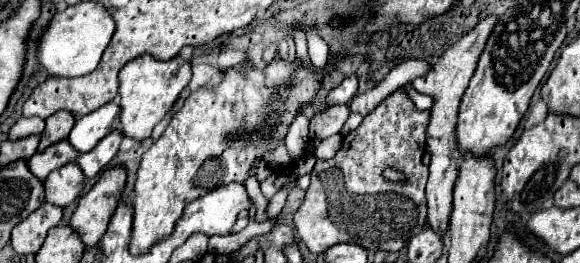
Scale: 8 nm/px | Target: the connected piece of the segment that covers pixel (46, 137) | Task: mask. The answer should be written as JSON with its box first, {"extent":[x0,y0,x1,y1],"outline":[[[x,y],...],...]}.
{"extent":[38,111,76,151],"outline":[[[60,111],[60,113],[54,113],[52,117],[48,117],[38,151],[44,151],[46,147],[66,139],[70,135],[74,123],[76,123],[76,117],[72,117],[72,113],[68,113],[68,111]]]}

